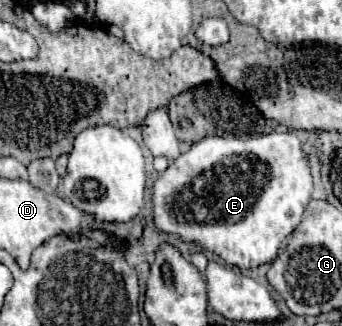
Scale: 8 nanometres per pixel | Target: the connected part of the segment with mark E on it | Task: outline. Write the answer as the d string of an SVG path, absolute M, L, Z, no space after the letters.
M272 132L250 138L204 138L172 160L166 172L154 182L154 226L158 232L170 234L180 242L198 244L202 250L214 252L224 262L238 266L240 270L258 268L262 264L270 264L278 256L282 242L300 224L310 202L310 192L312 176L300 148L300 140L294 134Z

